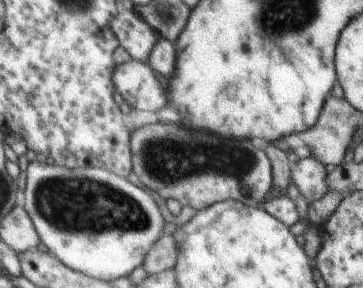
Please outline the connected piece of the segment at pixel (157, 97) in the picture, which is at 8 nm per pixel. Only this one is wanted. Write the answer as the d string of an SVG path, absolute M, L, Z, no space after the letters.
M132 58L115 66L116 92L130 104L132 110L156 113L167 105L167 92L152 70L148 62Z

